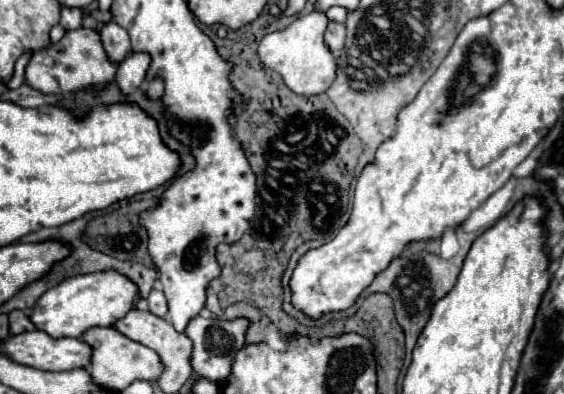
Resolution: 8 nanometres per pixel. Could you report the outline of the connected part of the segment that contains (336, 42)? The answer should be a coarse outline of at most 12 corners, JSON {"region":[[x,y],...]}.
{"region":[[330,22],[324,42],[332,54],[344,50],[344,24]]}

